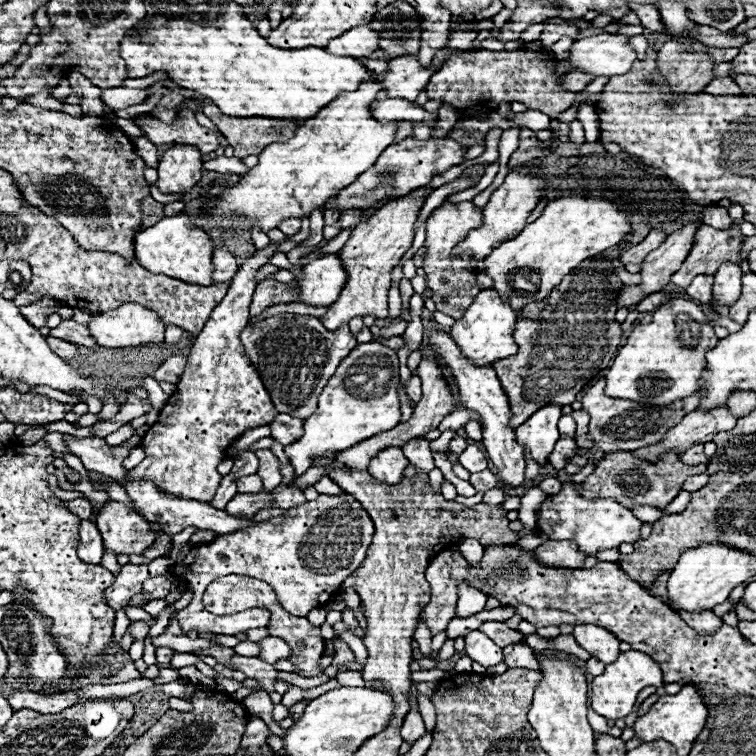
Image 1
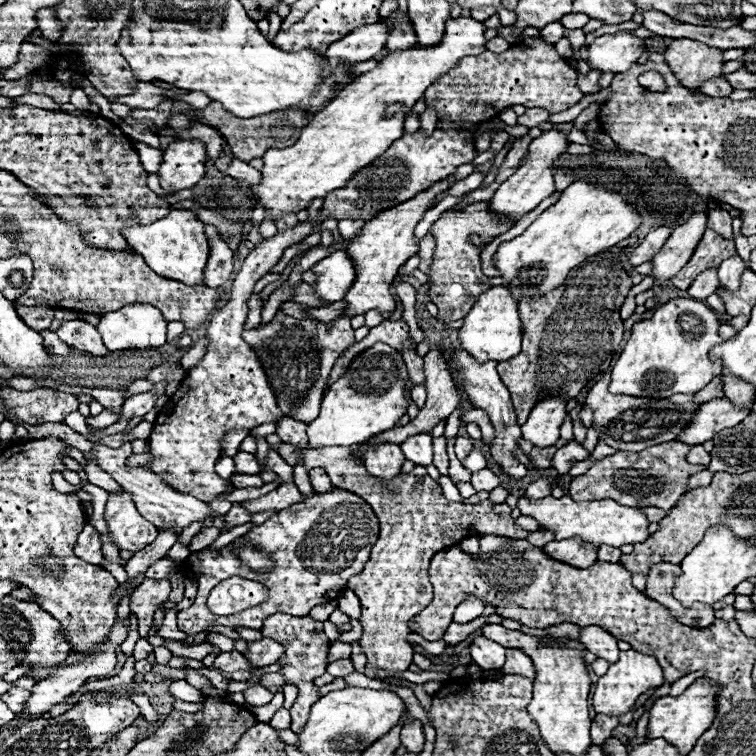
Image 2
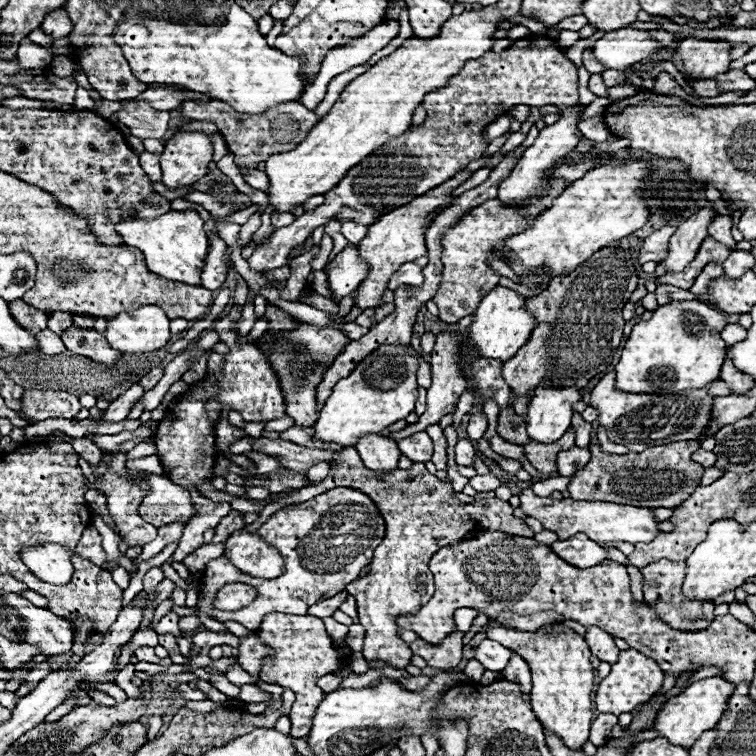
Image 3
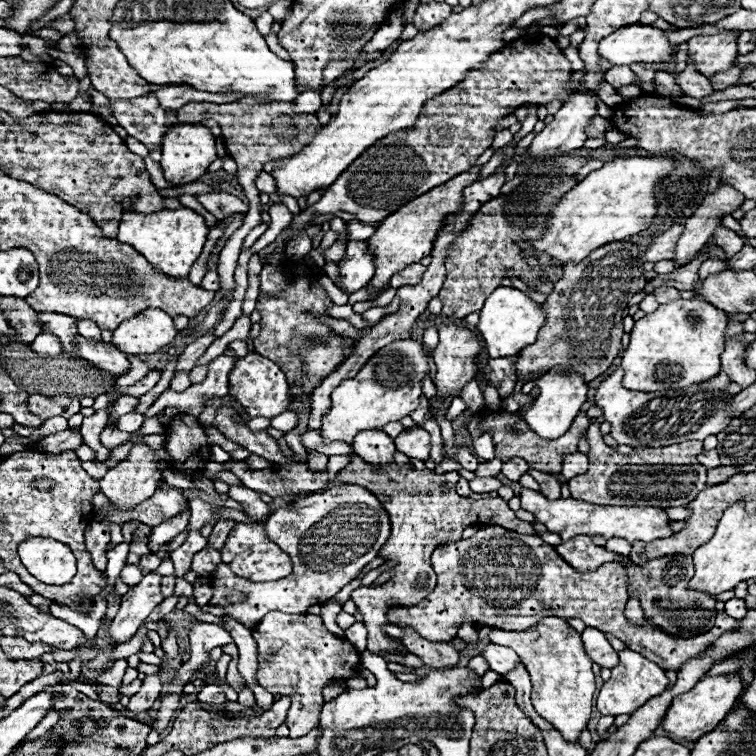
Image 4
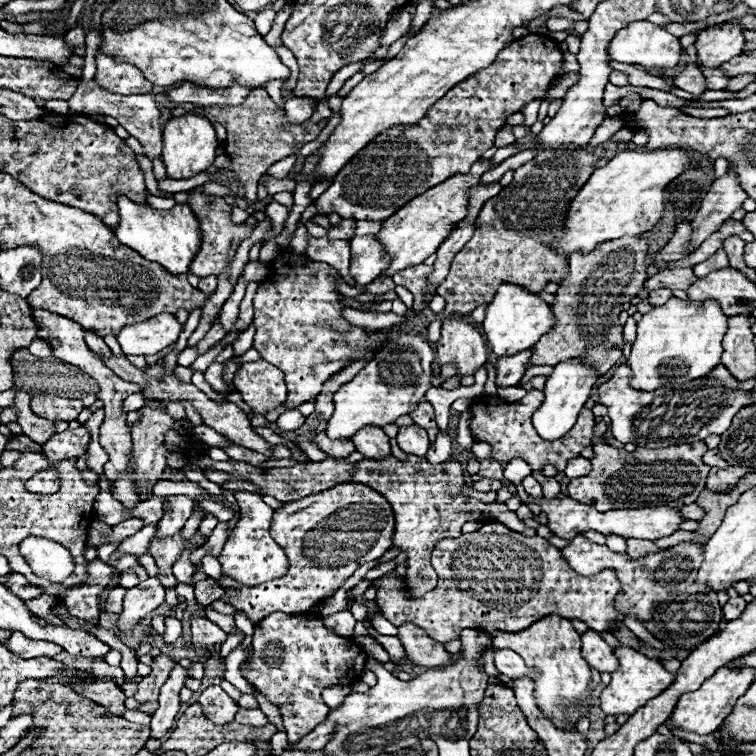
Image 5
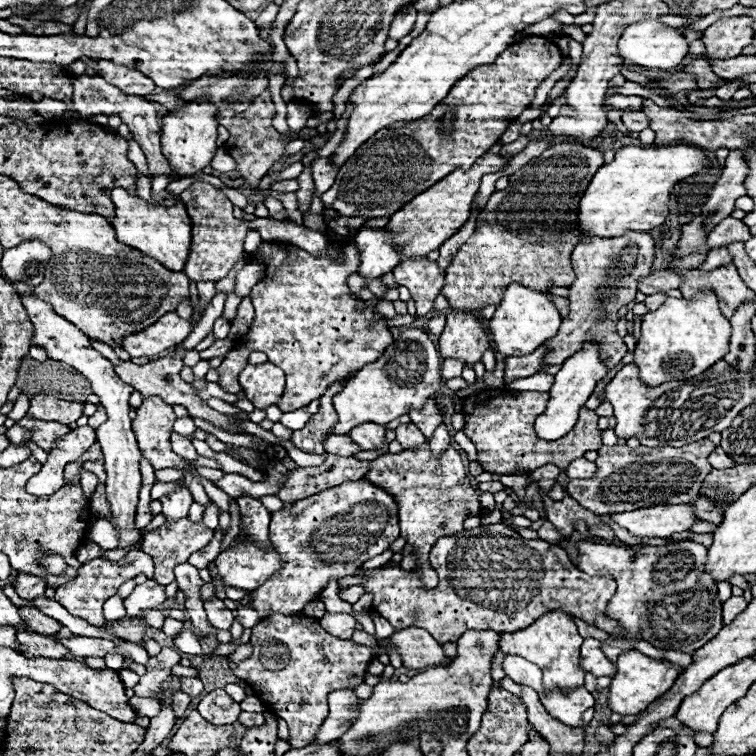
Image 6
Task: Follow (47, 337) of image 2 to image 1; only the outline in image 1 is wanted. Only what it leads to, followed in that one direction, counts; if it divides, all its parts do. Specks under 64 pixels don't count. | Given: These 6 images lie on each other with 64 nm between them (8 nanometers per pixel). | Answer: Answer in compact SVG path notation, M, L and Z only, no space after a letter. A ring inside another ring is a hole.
M50 336L46 340L48 340L50 348L62 358L72 358L72 356L78 354L78 346L76 344L70 344L70 342L64 342L64 340L58 340L58 338L50 338Z

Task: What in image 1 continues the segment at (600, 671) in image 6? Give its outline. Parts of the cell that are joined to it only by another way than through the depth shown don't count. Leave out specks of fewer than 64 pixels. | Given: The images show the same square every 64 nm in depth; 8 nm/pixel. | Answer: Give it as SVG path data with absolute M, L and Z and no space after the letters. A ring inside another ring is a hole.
M580 624L580 626L574 626L572 634L574 634L576 642L586 652L590 652L592 658L596 658L604 664L610 664L620 654L620 640L616 636L612 636L612 632L608 632L600 626Z

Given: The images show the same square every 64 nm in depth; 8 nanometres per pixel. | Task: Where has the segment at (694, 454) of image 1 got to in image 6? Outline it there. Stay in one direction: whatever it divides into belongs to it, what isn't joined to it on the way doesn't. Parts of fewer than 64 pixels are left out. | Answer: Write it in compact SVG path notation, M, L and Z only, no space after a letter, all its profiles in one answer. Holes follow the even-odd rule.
M720 446L708 456L708 462L712 464L712 468L718 468L718 470L724 470L724 468L732 468L732 466L736 466L736 464L724 454L724 450L722 450Z

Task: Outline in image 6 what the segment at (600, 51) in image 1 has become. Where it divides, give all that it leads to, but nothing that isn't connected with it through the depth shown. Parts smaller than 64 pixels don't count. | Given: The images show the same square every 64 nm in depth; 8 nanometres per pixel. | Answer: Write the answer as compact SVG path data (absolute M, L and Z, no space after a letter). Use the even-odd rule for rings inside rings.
M640 20L636 24L630 24L618 40L618 56L624 58L624 64L628 66L636 64L644 68L670 70L670 68L676 68L684 60L686 54L688 54L688 44L684 36L678 34L676 28L670 28L656 20Z

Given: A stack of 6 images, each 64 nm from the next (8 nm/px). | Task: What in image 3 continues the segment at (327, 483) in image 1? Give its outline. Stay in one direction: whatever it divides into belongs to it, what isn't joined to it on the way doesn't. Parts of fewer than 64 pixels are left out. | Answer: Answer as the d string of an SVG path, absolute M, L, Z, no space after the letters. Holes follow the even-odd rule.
M316 464L316 466L312 466L310 470L308 470L308 480L310 480L310 484L314 484L314 486L318 486L318 484L322 484L322 480L328 476L328 466L326 464Z

